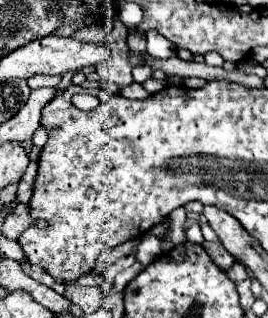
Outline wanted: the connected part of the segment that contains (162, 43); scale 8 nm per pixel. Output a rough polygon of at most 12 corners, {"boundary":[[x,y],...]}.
{"boundary":[[149,31],[146,51],[152,57],[176,55],[173,45],[157,31]]}

